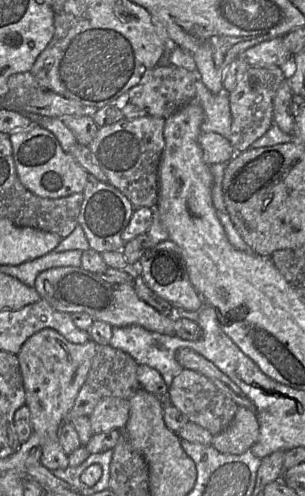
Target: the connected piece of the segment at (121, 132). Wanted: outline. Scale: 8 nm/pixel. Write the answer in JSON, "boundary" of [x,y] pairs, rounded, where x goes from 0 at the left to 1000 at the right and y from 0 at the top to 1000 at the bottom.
{"boundary":[[[472,234],[325,256],[289,294],[351,357],[351,369],[387,381],[443,417],[511,417],[521,389],[518,339],[541,296],[541,240]]]}

